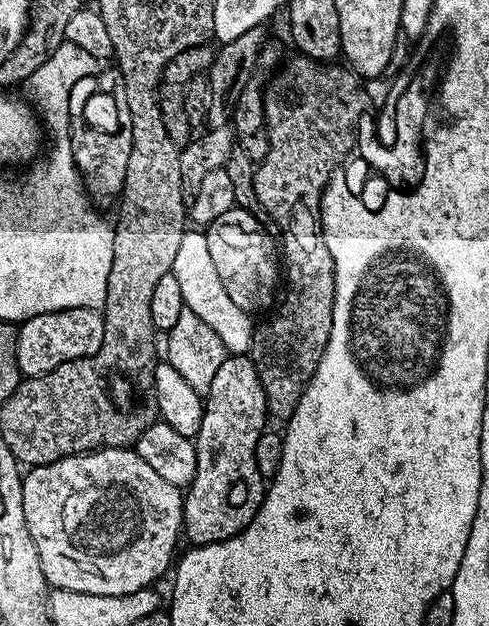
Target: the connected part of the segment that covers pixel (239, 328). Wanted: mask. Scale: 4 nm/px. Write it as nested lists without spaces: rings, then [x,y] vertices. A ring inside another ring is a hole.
[[[197,229],[186,230],[179,241],[175,261],[170,271],[182,290],[186,310],[195,313],[201,321],[207,322],[223,341],[226,352],[230,354],[248,354],[253,344],[253,329],[255,326],[252,316],[242,310],[235,301],[228,297],[227,289],[215,270],[215,265],[206,253],[206,237],[204,232]]]

